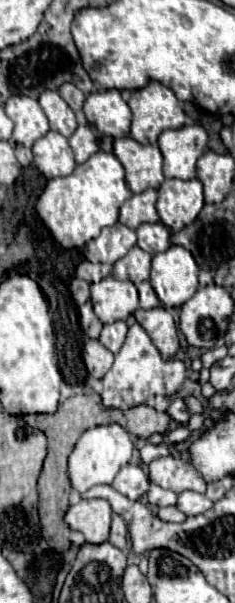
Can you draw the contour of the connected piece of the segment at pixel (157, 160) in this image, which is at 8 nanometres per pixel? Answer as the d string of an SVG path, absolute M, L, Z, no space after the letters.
M131 137L115 139L113 143L115 157L125 167L125 179L133 193L141 193L149 187L157 189L163 177L163 157L157 145L141 145Z

